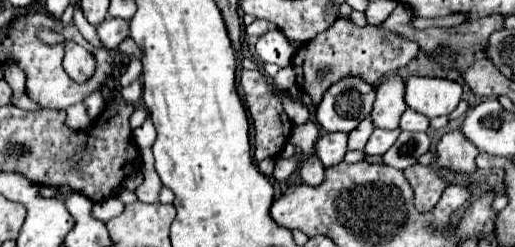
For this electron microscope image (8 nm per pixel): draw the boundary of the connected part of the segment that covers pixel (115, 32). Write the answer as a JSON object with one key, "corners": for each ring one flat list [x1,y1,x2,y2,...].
{"corners":[[109,17,97,27,97,35,99,35,103,47,113,51,129,35,129,23,123,19,111,19]]}

